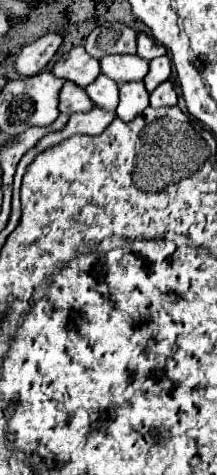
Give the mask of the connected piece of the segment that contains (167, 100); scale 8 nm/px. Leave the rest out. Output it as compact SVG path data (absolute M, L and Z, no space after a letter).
M165 81L161 83L153 93L151 93L151 105L157 109L157 107L171 107L171 105L177 105L177 93L175 93L175 87L171 81Z

